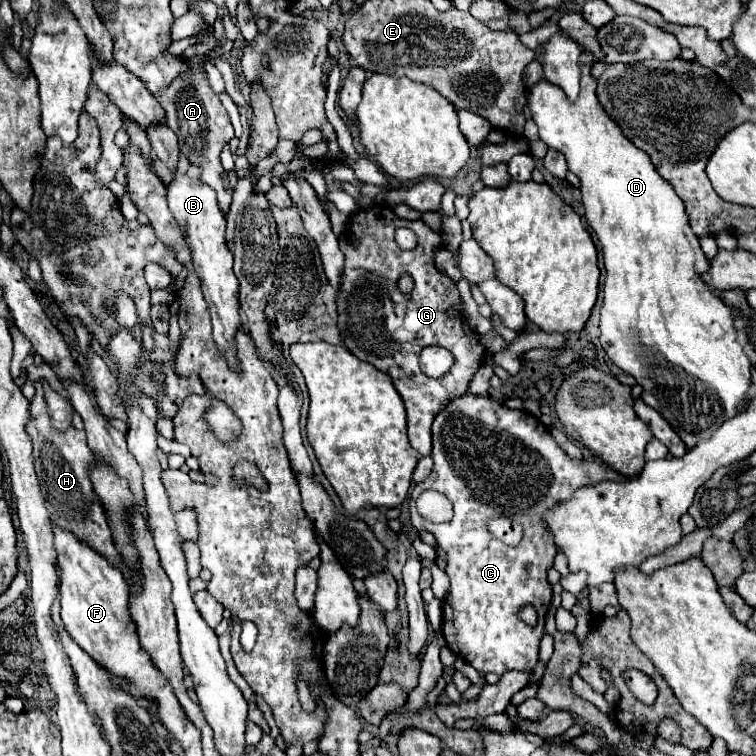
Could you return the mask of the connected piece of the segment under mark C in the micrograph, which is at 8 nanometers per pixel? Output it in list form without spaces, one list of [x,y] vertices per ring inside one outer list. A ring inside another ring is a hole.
[[[461,395],[459,399],[453,399],[435,417],[431,453],[435,457],[433,471],[423,483],[417,483],[415,489],[411,491],[409,509],[411,509],[411,523],[415,525],[415,529],[433,533],[439,547],[447,553],[445,571],[451,579],[449,597],[445,597],[443,601],[443,637],[447,641],[447,647],[455,655],[471,663],[479,673],[503,675],[505,671],[511,671],[511,669],[533,671],[537,665],[539,641],[545,632],[547,607],[551,605],[551,585],[547,581],[547,571],[549,567],[553,567],[553,559],[557,553],[551,533],[543,527],[541,515],[543,511],[555,507],[555,503],[561,503],[563,499],[571,497],[583,485],[609,481],[609,479],[625,481],[627,477],[619,475],[613,469],[609,477],[609,465],[603,463],[599,457],[571,459],[555,443],[555,439],[549,435],[547,427],[539,419],[535,419],[533,415],[525,411],[507,409],[489,397],[477,397],[477,395]],[[425,489],[437,489],[453,503],[455,515],[451,521],[431,523],[417,513],[415,499]],[[501,515],[517,519],[517,523],[523,527],[525,535],[519,547],[503,547],[503,543],[497,543],[495,539],[491,539],[485,521],[489,517],[501,517]],[[525,603],[531,603],[539,613],[539,623],[535,627],[525,625],[517,617],[519,607]]]

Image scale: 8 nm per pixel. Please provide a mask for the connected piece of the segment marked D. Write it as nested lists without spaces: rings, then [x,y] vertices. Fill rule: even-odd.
[[[583,51],[579,57],[581,91],[575,101],[569,101],[561,87],[541,79],[529,87],[527,105],[539,127],[541,141],[551,149],[561,151],[567,159],[569,171],[579,177],[585,219],[603,249],[607,275],[603,285],[599,343],[607,357],[627,375],[633,375],[645,389],[641,399],[659,411],[683,439],[687,449],[691,449],[699,441],[709,439],[723,421],[737,415],[735,409],[751,385],[751,361],[733,329],[733,309],[701,279],[701,275],[709,271],[709,259],[689,227],[683,201],[655,171],[649,155],[631,145],[601,107],[595,93],[597,81],[591,75],[593,63],[595,57],[589,51]]]

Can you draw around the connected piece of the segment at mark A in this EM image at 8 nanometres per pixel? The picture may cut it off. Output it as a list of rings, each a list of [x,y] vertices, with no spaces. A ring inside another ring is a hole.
[[[205,37],[201,45],[191,47],[189,51],[195,51],[195,55],[191,55],[191,53],[185,55],[185,61],[191,61],[191,71],[187,71],[181,77],[177,77],[167,89],[155,93],[155,99],[165,109],[167,127],[171,127],[171,131],[175,131],[175,135],[179,137],[179,149],[181,149],[181,153],[187,157],[187,161],[191,165],[197,165],[201,169],[199,183],[209,185],[217,193],[219,209],[223,211],[223,215],[227,215],[229,213],[229,207],[231,207],[231,185],[225,179],[225,173],[223,173],[225,169],[221,165],[219,155],[223,151],[223,145],[233,139],[233,125],[231,125],[229,115],[227,115],[225,107],[221,105],[217,93],[211,89],[209,79],[207,79],[207,73],[201,71],[203,55],[213,45],[215,45],[215,37]],[[195,143],[203,143],[203,147],[197,149]]]

